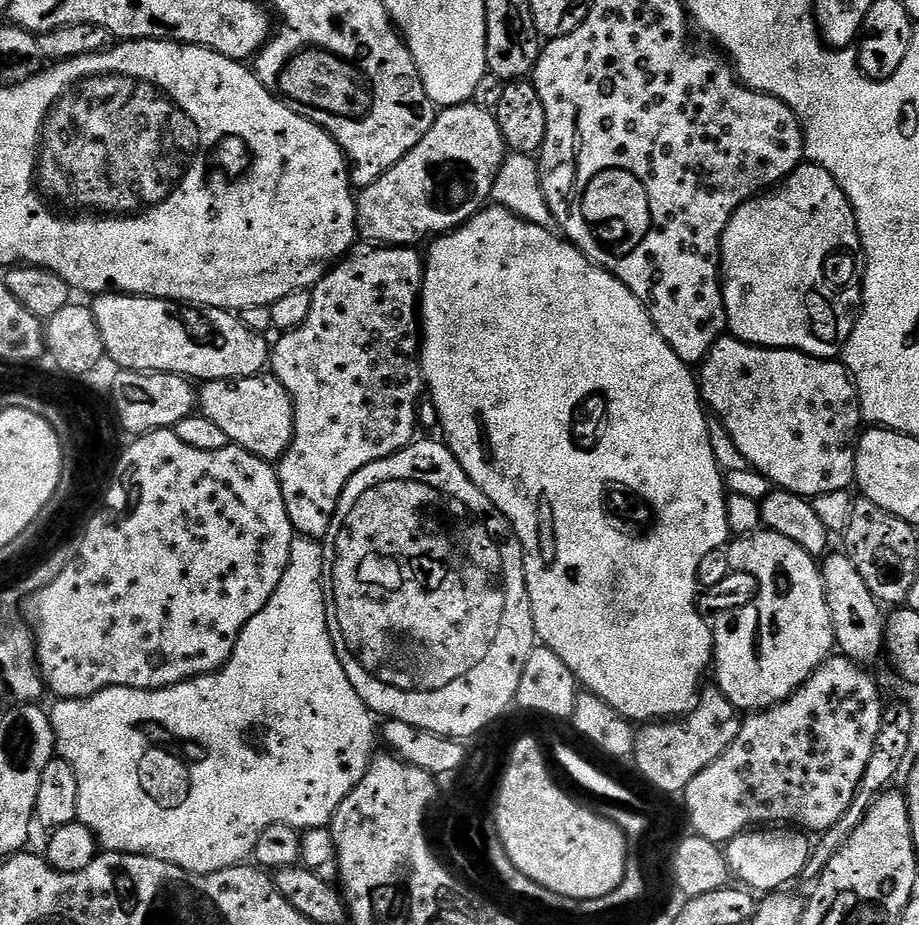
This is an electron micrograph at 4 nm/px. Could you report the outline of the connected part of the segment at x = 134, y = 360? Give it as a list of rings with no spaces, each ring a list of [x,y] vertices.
[[[100,298],[94,304],[98,330],[104,339],[105,353],[121,369],[130,372],[173,372],[179,376],[187,376],[193,382],[203,382],[205,380],[241,380],[247,376],[254,376],[263,373],[266,368],[266,344],[263,339],[257,338],[254,333],[248,332],[246,326],[240,324],[240,317],[236,314],[226,314],[222,308],[201,308],[199,306],[177,306],[170,300],[149,300],[147,298]]]

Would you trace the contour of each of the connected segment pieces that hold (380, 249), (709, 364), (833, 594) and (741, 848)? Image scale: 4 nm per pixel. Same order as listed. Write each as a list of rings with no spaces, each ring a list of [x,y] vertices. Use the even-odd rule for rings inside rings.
[[[364,246],[364,248],[359,252],[359,250],[353,251],[351,254],[344,257],[343,260],[332,265],[328,269],[327,274],[316,283],[315,288],[311,289],[312,301],[310,302],[310,314],[306,318],[306,322],[302,326],[298,326],[294,330],[283,333],[279,337],[280,341],[276,345],[271,345],[270,348],[270,372],[271,375],[278,378],[278,382],[282,382],[282,386],[286,386],[286,390],[290,394],[292,399],[292,409],[294,410],[294,434],[292,435],[292,441],[290,446],[284,451],[284,457],[278,461],[278,475],[280,478],[280,485],[282,486],[282,498],[286,502],[286,514],[290,514],[290,522],[292,523],[293,533],[299,534],[301,536],[311,536],[313,538],[324,538],[327,537],[330,526],[332,525],[332,519],[336,513],[336,507],[338,502],[342,498],[342,494],[346,490],[346,486],[350,482],[350,478],[354,478],[354,474],[358,474],[358,470],[362,470],[366,466],[370,466],[374,462],[378,462],[382,458],[387,456],[393,456],[395,452],[400,452],[404,448],[407,448],[409,444],[413,443],[417,439],[418,433],[416,433],[416,428],[418,429],[418,405],[421,403],[422,397],[426,392],[426,385],[424,383],[424,372],[420,369],[420,342],[422,339],[422,329],[420,326],[420,287],[424,281],[424,265],[426,263],[425,257],[420,256],[416,253],[417,249],[412,246]]]
[[[725,334],[714,342],[708,351],[708,357],[698,368],[698,383],[700,385],[700,399],[705,405],[728,427],[728,436],[734,447],[740,451],[745,465],[754,472],[761,472],[769,485],[777,489],[793,492],[805,498],[815,498],[822,494],[843,492],[853,487],[856,479],[856,445],[862,435],[862,417],[860,415],[860,391],[857,390],[852,376],[839,359],[820,360],[816,356],[807,356],[804,352],[796,352],[793,348],[759,348],[756,344],[748,344],[744,340],[737,340],[731,334]]]
[[[843,551],[834,552],[823,557],[822,575],[836,642],[839,651],[849,660],[868,666],[871,665],[871,660],[878,659],[885,651],[886,616],[885,613],[880,613],[880,601],[874,598],[874,594],[870,594],[870,586],[862,582],[862,574],[858,574],[854,562],[850,562],[850,558]]]
[[[760,828],[749,830],[729,841],[724,853],[728,860],[729,871],[741,879],[749,889],[759,892],[777,891],[790,880],[803,873],[811,856],[812,844],[809,837],[790,828]]]

